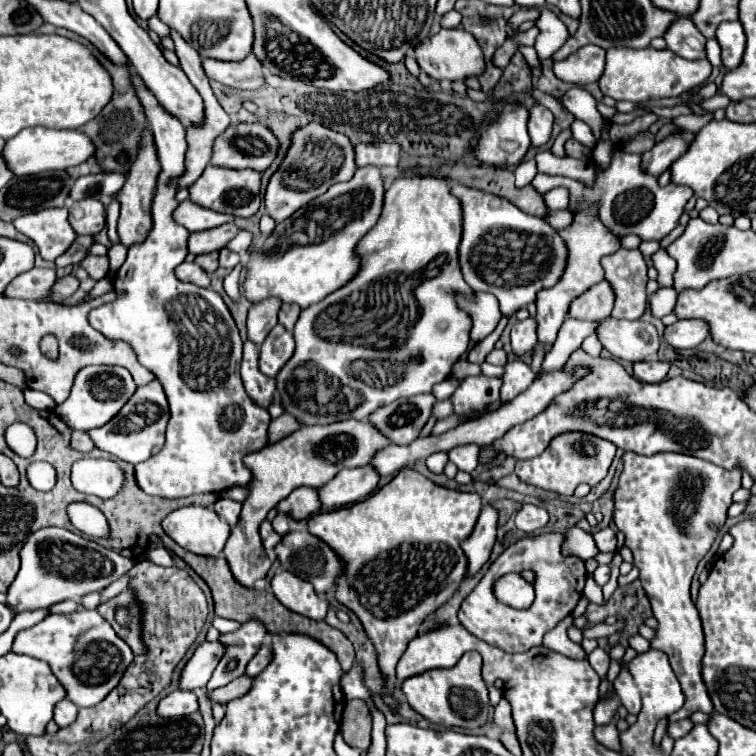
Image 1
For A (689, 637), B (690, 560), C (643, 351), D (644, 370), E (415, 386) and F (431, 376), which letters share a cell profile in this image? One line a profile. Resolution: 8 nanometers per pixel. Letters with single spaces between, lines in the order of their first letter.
A B
C
D
E F

